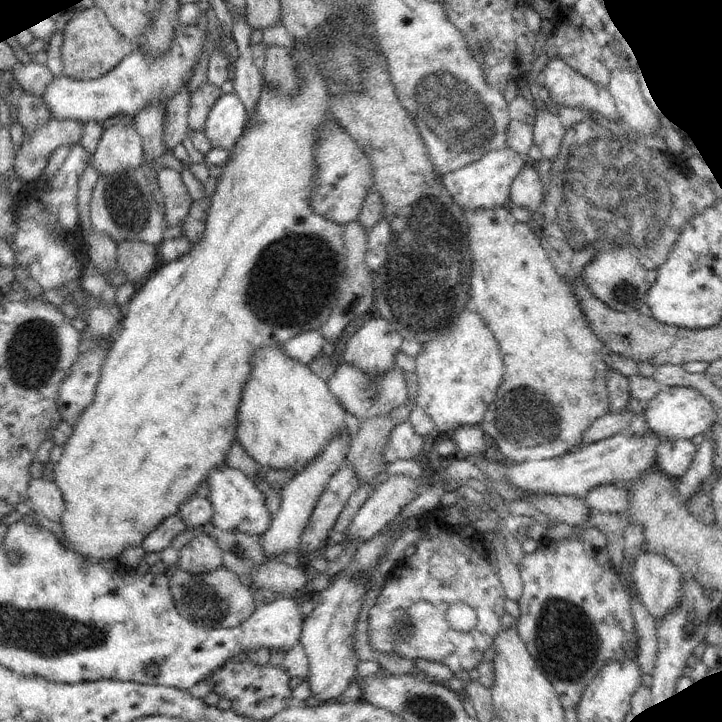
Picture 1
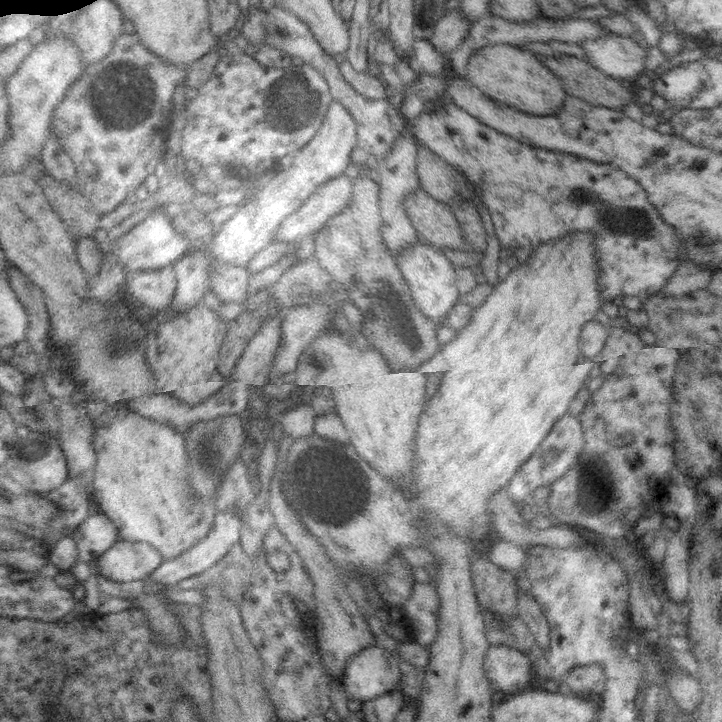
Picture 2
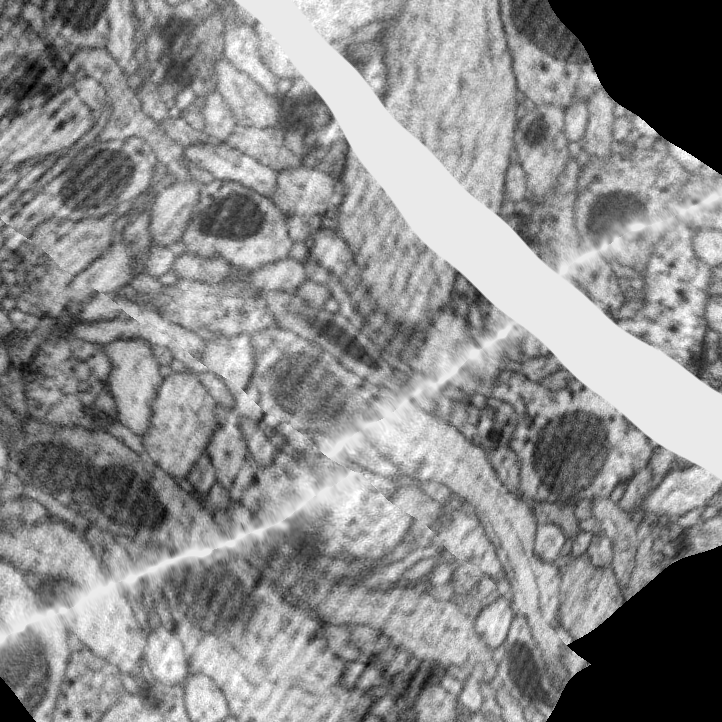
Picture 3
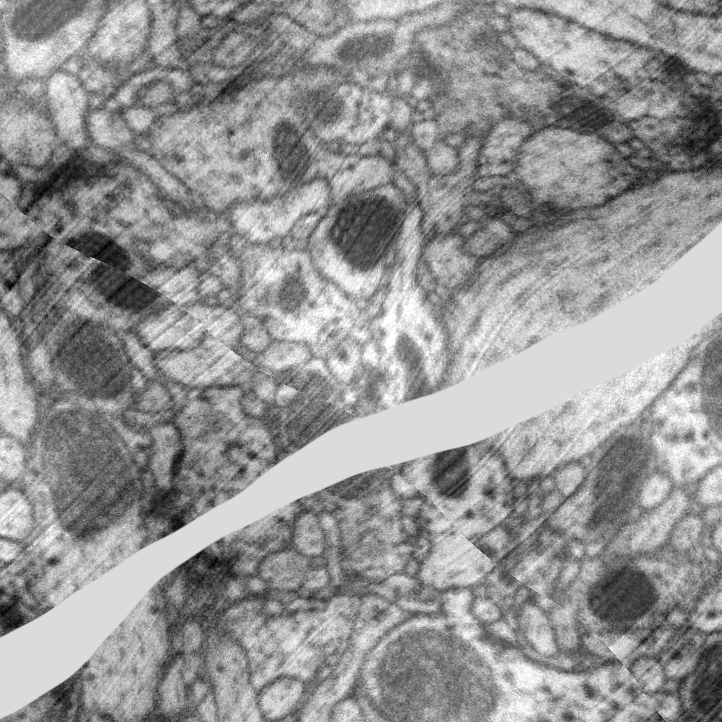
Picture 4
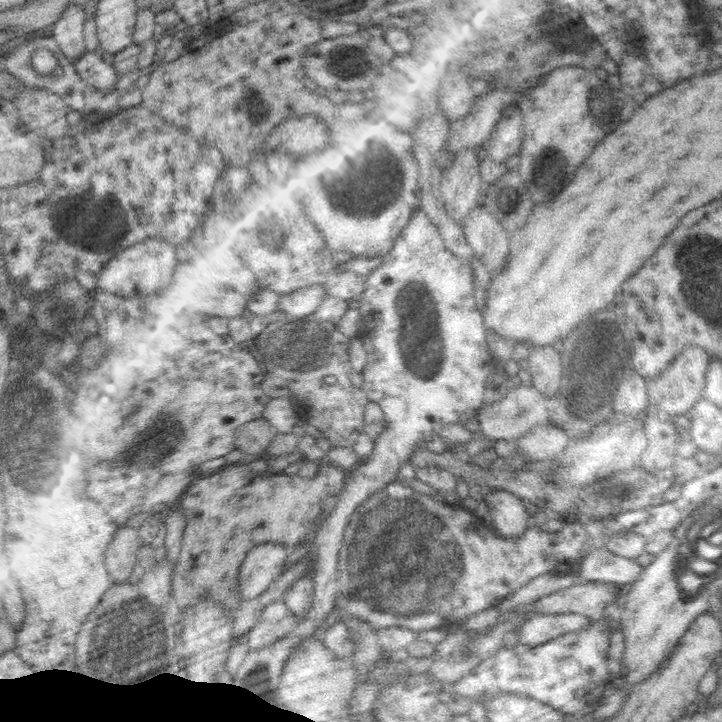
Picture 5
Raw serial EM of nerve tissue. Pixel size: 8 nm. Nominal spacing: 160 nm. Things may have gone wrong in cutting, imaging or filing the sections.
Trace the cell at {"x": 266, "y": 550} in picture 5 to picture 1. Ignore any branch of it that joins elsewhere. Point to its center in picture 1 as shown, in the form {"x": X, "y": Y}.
{"x": 224, "y": 124}

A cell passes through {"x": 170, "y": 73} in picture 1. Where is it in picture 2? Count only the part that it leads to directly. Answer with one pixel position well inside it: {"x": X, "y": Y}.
{"x": 562, "y": 717}

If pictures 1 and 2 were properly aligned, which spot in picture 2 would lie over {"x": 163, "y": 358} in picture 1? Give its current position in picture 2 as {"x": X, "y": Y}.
{"x": 470, "y": 460}

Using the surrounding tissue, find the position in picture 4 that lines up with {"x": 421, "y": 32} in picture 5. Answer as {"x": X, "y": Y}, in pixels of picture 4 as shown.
{"x": 435, "y": 83}

